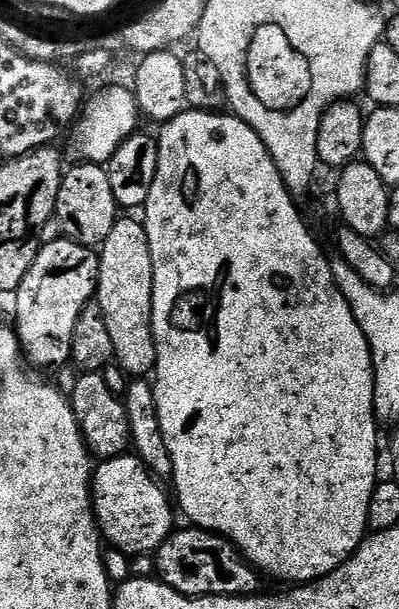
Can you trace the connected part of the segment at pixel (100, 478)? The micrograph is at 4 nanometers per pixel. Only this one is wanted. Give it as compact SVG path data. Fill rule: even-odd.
M133 453L103 459L95 466L94 514L102 528L103 540L113 550L121 551L127 557L149 555L157 552L158 546L175 531L176 507L171 492L161 486L165 487L158 476Z

